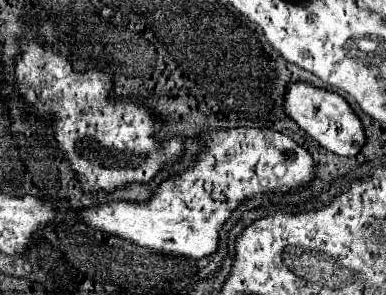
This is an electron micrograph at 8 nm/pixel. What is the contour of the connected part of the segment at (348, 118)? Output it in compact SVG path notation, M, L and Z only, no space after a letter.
M301 80L289 82L287 92L283 96L283 110L303 132L307 132L325 150L337 156L355 156L365 142L363 126L357 114L349 108L345 98L333 90L325 90L325 88L319 88Z

